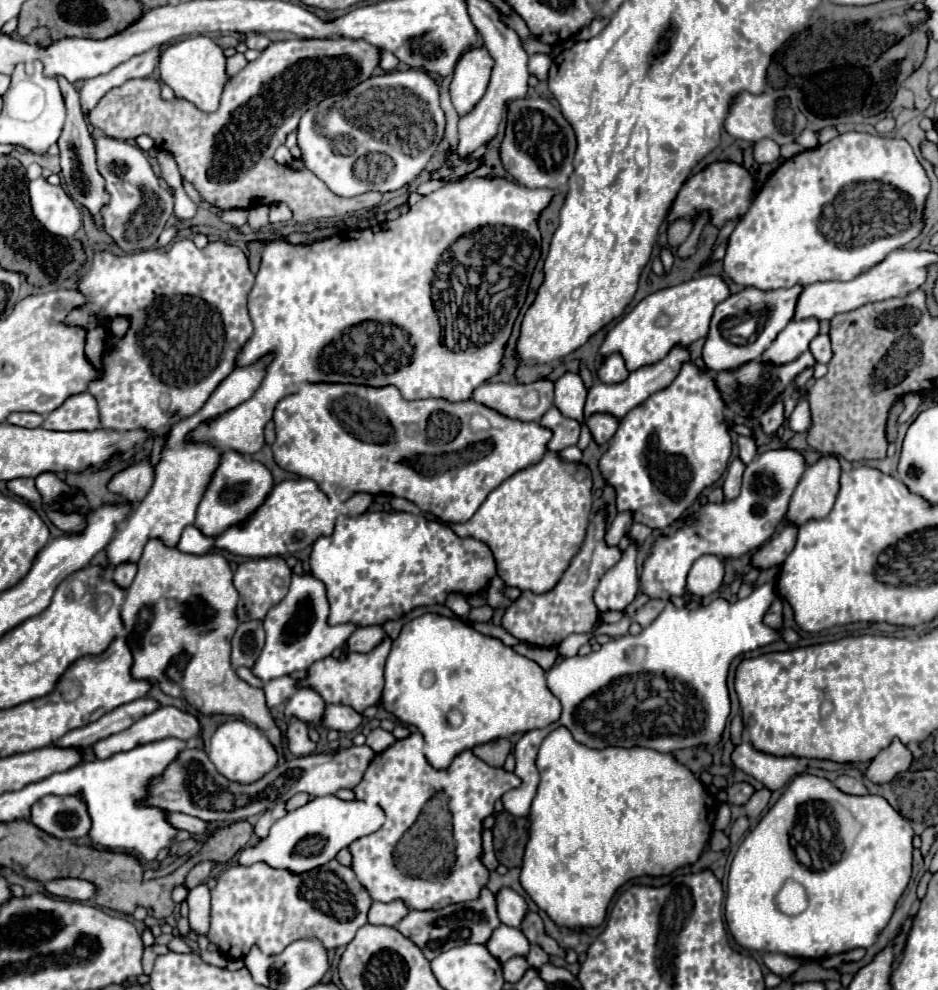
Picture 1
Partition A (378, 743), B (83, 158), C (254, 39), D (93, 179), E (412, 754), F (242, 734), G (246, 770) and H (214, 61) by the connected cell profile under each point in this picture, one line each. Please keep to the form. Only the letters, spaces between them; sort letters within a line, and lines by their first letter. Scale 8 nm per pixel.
A
B D
C
E
F G
H

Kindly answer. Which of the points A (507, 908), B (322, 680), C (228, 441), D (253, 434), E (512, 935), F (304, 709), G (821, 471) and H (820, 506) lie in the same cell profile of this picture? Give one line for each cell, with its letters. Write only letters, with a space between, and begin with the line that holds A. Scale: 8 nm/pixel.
A
B
C D
E
F
G H

